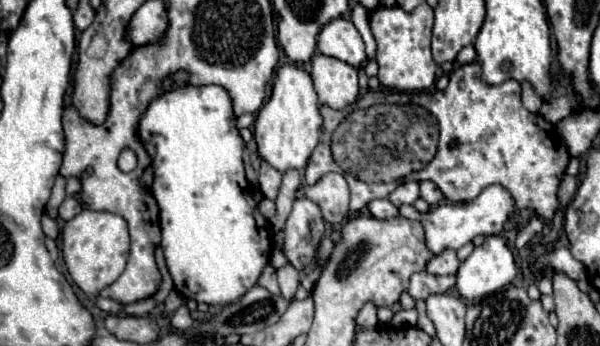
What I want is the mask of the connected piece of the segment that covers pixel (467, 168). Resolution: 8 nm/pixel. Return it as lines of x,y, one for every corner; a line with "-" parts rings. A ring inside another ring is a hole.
475,60
471,64
463,64
453,70
449,86
443,92
421,92
421,94
409,94
411,100
413,96
421,96
421,106
425,106
439,124
439,148
435,158
423,168
423,180
435,182
441,192
445,194
447,200
451,202
471,202
479,196
483,188
489,184
501,184
505,186
517,204
517,210
535,210
538,216
544,220
552,220
555,210
557,210
557,188
561,184
563,172
569,164
569,152
561,136
557,134
555,126
551,128
551,122
547,122
545,128
545,118
537,114
531,114
523,102
521,102
521,84
515,80
507,80
499,86
489,86
481,78
481,64
-
451,140
457,140
459,144
451,148

